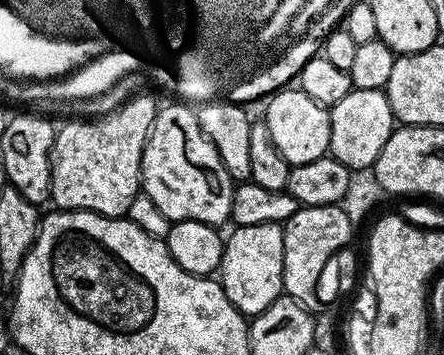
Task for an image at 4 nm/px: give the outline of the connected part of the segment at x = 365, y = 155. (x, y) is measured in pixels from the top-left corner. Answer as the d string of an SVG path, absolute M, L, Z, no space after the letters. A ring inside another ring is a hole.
M350 90L347 96L343 96L343 100L339 100L339 104L329 110L329 123L329 154L351 172L368 171L373 167L377 163L379 152L383 152L383 144L387 144L395 129L391 104L384 90Z

